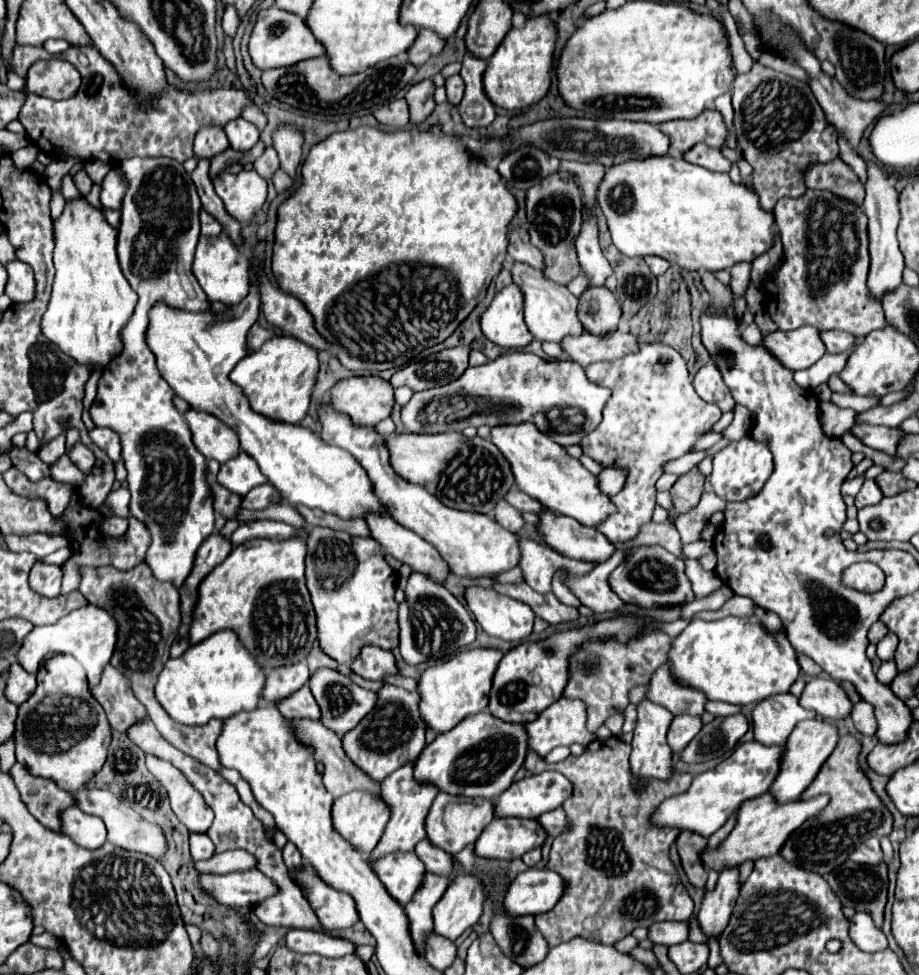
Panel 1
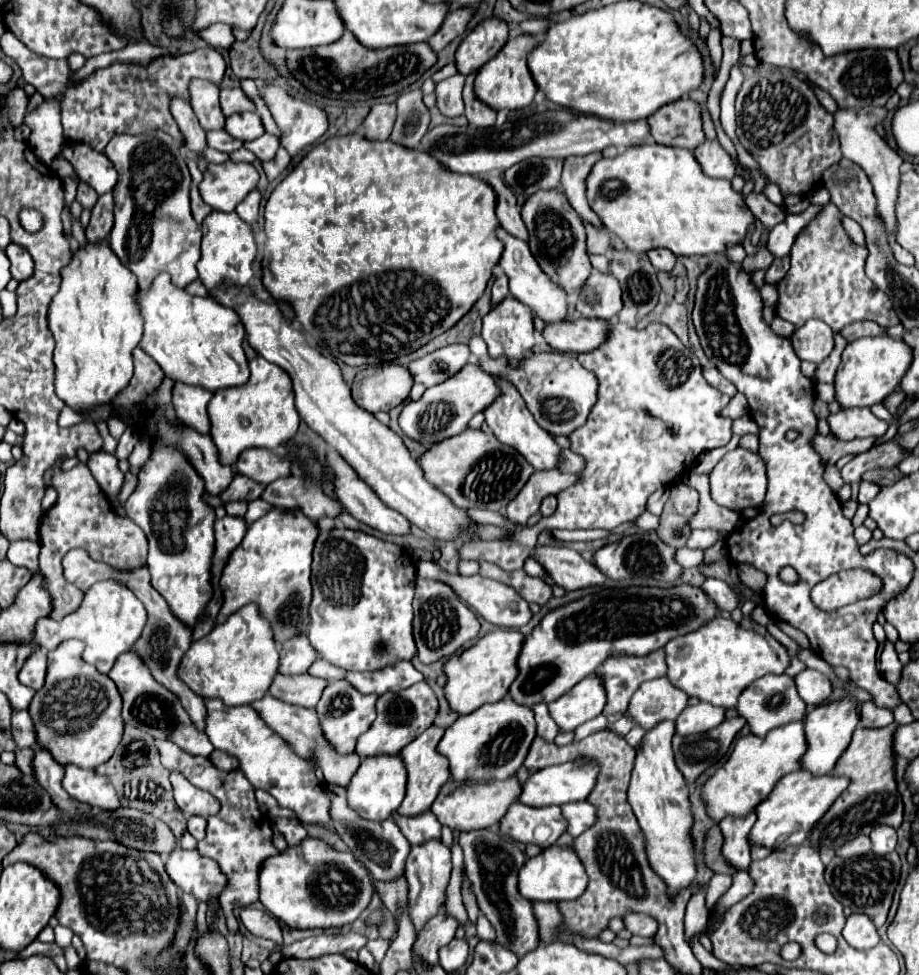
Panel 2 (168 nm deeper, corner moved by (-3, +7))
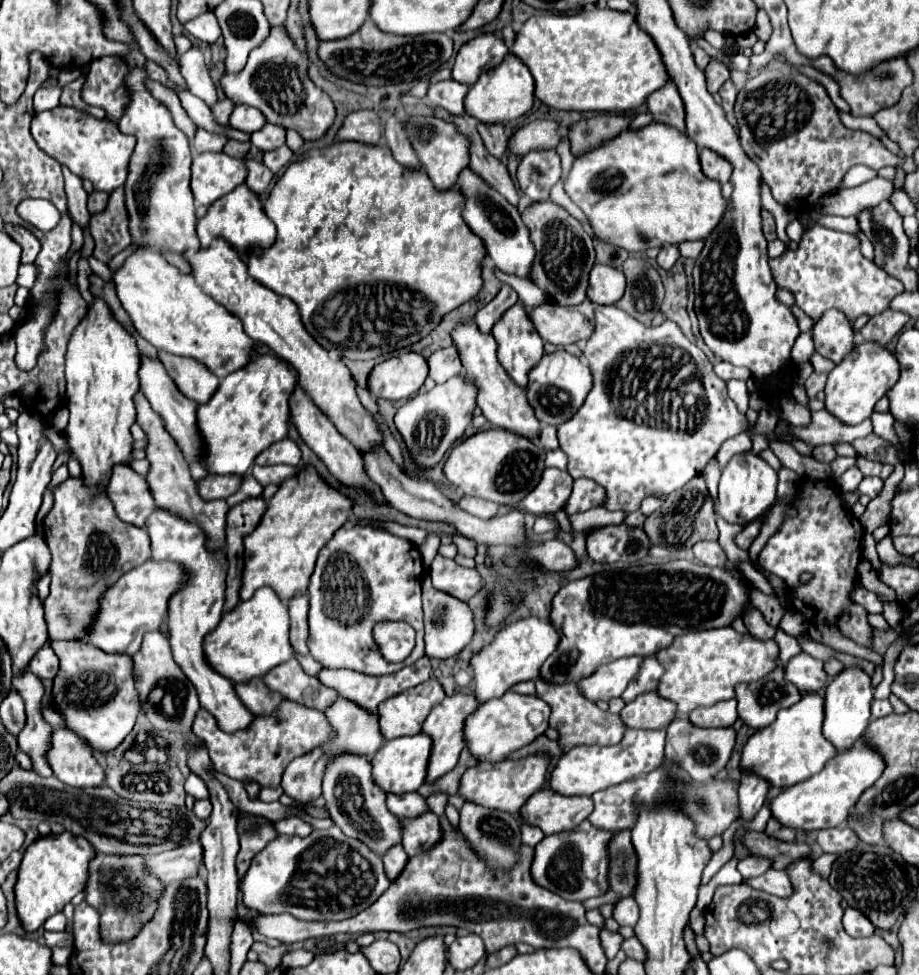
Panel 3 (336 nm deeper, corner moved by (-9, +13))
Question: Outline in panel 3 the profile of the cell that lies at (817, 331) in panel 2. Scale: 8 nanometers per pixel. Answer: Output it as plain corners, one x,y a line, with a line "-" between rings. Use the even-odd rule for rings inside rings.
829,310
813,326
815,352
839,364
855,346
851,320
841,310

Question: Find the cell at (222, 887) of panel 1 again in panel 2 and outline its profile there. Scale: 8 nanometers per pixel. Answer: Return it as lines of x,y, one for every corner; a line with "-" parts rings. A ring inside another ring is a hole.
177,848
167,858
165,868
179,890
195,894
199,902
209,902
211,898
219,900
223,886
227,886
223,870
219,870
219,866
215,866
209,858
203,858
197,850

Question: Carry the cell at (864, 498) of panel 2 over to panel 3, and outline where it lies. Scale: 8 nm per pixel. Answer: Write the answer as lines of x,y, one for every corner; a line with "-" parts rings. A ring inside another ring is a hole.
863,478
861,484
857,486
861,494
867,494
869,498
875,498
883,490
883,480
881,478

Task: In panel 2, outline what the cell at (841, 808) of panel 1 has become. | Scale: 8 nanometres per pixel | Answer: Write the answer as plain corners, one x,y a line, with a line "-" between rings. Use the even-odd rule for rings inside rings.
895,724
887,728
879,728
879,730
855,728
853,740
847,746
847,752
841,754
839,762
835,764
835,770
831,772
835,776
849,778
849,786
833,802
827,814
811,828
811,834
809,834
811,844
819,848
835,850
849,840
849,826
851,826
851,838
869,834
877,824
887,824
893,828
901,826
903,802
893,778
893,748
891,748
893,730
895,730

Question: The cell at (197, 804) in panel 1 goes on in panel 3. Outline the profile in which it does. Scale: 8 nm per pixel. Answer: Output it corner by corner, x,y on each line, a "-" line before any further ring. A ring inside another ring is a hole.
189,774
189,778
185,780
185,790
187,794
191,794
195,800
201,800
201,798
209,798
209,790
205,786
205,782
195,776
195,774

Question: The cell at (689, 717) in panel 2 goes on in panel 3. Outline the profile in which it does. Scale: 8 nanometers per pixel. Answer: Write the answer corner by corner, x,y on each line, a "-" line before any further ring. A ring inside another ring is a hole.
725,700
709,708
697,708
689,714
689,720
699,728
729,728
737,720
737,702
-
709,724
709,726
707,726

